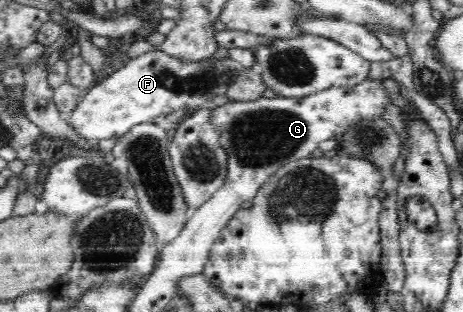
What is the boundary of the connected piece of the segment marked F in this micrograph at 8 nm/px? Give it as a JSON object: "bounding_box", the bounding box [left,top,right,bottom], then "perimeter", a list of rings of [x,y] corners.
{"bounding_box":[68,48,243,142],"perimeter":[[[158,48],[127,60],[120,69],[92,85],[69,114],[68,122],[86,141],[97,142],[122,136],[135,125],[152,122],[160,115],[176,111],[191,113],[212,105],[214,99],[230,92],[231,85],[238,81],[243,69],[229,53],[226,57],[216,57],[212,53],[200,61],[192,61],[174,57]]]}

